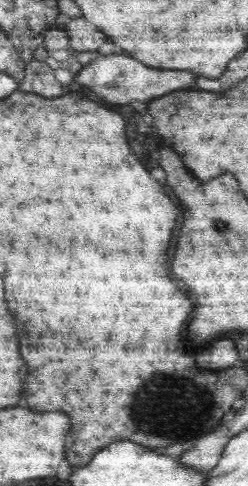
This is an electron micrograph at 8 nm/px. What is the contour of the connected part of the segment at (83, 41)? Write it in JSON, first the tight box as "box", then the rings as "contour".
{"box":[65,16,108,52],"contour":[[[84,16],[71,18],[65,27],[69,42],[76,52],[97,51],[108,39],[92,22]]]}

